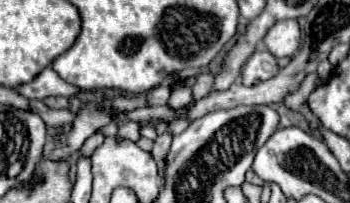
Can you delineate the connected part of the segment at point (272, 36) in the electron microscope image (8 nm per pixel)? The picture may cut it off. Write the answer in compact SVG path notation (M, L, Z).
M297 19L277 21L265 35L263 43L275 57L291 57L297 53L301 31Z

